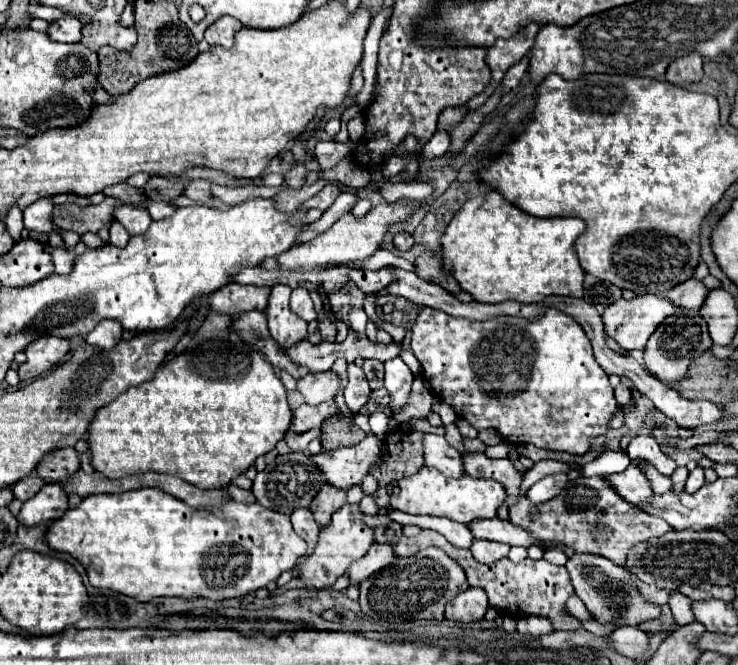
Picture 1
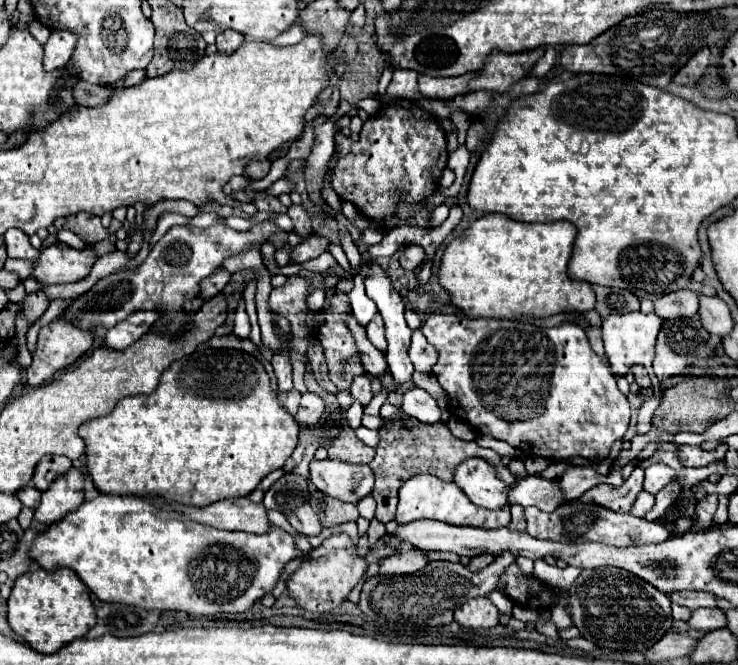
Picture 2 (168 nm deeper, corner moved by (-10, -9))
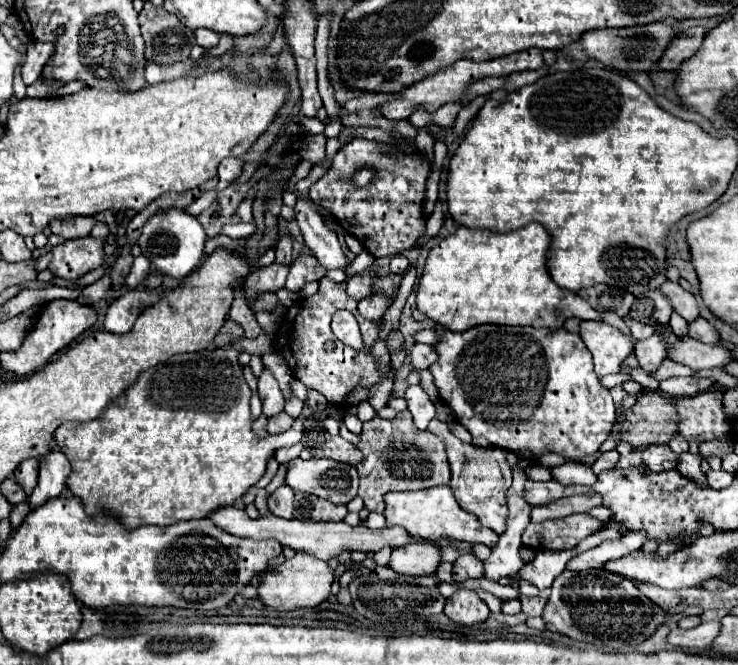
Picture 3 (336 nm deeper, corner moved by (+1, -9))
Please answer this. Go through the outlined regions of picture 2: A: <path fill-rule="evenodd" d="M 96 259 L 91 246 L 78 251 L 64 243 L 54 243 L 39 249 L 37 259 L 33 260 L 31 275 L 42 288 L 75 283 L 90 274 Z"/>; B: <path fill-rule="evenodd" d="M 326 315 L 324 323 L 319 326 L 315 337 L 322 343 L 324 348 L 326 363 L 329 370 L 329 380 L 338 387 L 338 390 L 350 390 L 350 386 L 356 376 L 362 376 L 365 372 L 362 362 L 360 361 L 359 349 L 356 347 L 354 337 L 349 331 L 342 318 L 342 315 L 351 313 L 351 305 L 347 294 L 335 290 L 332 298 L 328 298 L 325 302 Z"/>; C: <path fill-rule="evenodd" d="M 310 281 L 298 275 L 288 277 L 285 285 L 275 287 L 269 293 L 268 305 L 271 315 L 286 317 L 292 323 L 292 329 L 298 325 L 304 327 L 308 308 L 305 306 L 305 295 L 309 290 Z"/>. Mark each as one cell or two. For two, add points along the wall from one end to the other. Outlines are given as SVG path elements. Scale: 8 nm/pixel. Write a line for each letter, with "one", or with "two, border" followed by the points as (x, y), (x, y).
A: one
B: one
C: one

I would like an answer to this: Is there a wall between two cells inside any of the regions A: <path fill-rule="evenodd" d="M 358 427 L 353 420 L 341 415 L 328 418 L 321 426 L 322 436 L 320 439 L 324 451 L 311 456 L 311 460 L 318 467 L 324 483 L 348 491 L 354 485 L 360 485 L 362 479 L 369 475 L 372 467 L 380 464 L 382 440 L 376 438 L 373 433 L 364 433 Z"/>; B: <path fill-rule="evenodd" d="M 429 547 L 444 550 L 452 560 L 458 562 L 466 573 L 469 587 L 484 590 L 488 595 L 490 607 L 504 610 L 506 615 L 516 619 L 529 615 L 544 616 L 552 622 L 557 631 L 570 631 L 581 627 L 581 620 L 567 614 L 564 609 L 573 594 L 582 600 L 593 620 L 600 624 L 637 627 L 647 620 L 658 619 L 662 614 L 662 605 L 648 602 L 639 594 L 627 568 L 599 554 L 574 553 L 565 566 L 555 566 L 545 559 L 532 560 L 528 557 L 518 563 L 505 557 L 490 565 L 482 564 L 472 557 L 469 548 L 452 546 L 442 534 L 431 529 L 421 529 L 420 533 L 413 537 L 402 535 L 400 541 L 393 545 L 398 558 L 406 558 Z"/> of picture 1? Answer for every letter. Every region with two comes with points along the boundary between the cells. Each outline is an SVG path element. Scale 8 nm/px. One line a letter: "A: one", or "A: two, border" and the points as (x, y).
A: two, border (367, 435), (354, 445), (324, 451)
B: two, border (565, 566), (570, 580), (575, 593)

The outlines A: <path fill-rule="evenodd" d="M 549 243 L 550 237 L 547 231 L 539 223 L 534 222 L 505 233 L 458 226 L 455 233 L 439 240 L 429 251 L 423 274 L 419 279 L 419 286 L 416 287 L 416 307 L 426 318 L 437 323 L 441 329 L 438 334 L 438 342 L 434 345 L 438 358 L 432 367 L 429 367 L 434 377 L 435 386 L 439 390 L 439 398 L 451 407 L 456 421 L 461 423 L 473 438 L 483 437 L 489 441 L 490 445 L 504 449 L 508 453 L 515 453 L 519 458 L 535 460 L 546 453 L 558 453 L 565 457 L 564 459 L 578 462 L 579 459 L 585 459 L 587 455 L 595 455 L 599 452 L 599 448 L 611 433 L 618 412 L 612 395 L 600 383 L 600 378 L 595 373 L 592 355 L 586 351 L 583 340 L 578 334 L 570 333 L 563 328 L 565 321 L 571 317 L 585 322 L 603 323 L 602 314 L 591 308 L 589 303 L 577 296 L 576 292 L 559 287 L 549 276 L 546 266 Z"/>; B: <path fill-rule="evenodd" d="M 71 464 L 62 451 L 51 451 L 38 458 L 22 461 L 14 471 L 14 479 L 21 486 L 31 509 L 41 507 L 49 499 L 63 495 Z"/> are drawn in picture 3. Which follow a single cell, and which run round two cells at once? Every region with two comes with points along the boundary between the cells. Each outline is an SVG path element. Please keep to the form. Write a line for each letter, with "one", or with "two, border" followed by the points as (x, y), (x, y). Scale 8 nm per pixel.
A: two, border (562, 328), (552, 330), (546, 327), (487, 323), (478, 324), (464, 331), (441, 329)
B: two, border (38, 458), (37, 481), (30, 492), (30, 496)

